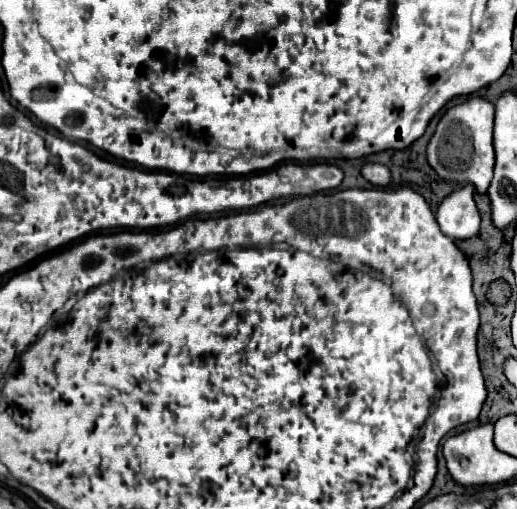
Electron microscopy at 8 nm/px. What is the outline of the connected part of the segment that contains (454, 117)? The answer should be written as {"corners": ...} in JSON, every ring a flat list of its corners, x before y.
{"corners":[[478,94,466,96,460,104,446,110,446,114,440,118,434,136,428,144,428,162,438,172,440,178,454,180,456,184,472,184,478,192,486,192,492,180,494,170,494,146,492,146,492,134,494,134,494,104]]}

